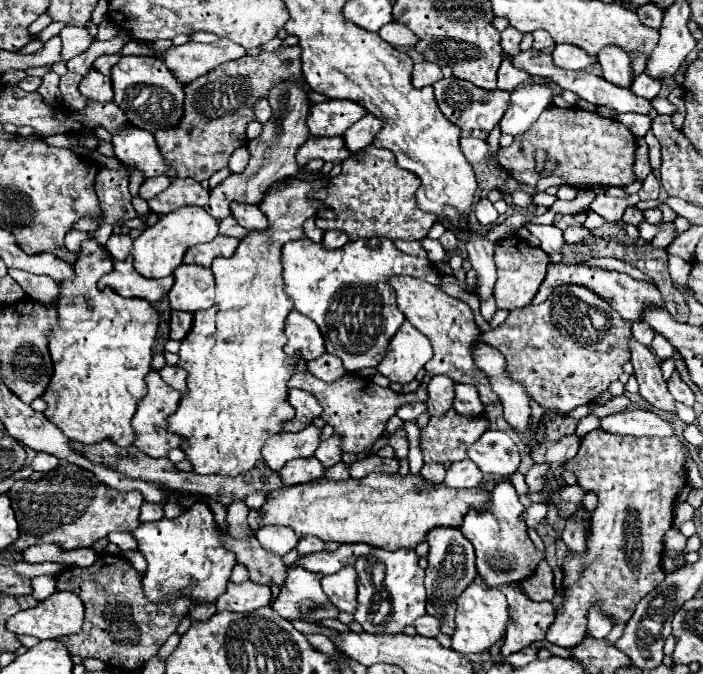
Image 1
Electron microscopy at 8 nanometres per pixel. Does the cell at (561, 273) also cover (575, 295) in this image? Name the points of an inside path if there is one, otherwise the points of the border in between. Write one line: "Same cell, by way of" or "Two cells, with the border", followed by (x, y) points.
Two cells, with the border (535, 305), (543, 304), (555, 287), (564, 284), (579, 284), (596, 292), (597, 295), (601, 296), (601, 299), (609, 300), (613, 309)

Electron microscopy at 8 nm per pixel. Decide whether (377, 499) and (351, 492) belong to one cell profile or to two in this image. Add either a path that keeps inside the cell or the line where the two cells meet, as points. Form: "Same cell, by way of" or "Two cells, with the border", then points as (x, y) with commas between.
Same cell, by way of (364, 494)

